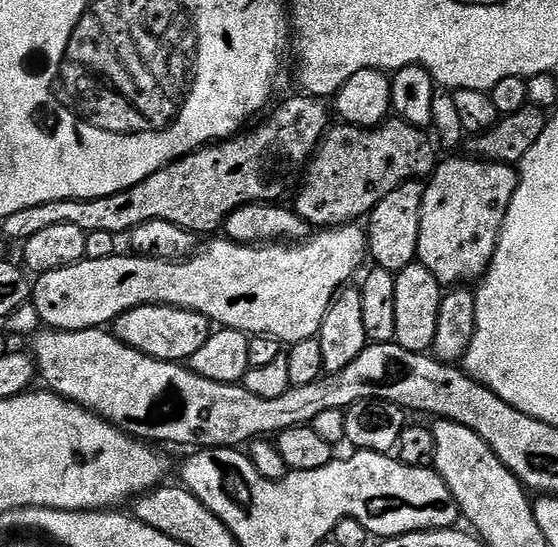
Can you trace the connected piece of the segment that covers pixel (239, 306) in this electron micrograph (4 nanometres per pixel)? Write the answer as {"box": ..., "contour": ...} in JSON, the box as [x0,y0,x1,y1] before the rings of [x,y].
{"box":[32,224,368,344],"contour":[[[347,224],[333,228],[322,228],[314,232],[314,235],[312,234],[305,240],[294,240],[289,244],[247,244],[245,242],[232,242],[225,236],[219,236],[219,238],[211,237],[209,239],[211,242],[203,250],[201,247],[201,249],[189,255],[185,260],[143,258],[135,256],[130,252],[125,252],[126,254],[118,252],[115,253],[113,258],[105,258],[104,260],[92,260],[85,257],[82,261],[72,264],[68,268],[56,268],[52,272],[44,272],[37,275],[36,281],[32,286],[32,303],[39,314],[41,325],[52,330],[97,330],[109,327],[120,315],[137,306],[179,306],[185,310],[200,312],[210,319],[211,323],[217,324],[219,327],[228,330],[242,330],[247,336],[252,334],[271,334],[280,339],[283,344],[293,344],[300,340],[317,338],[328,308],[334,303],[334,299],[338,297],[343,287],[349,283],[346,281],[353,276],[354,270],[360,269],[359,271],[361,271],[363,269],[362,261],[365,263],[368,258],[366,232],[361,225]]]}

